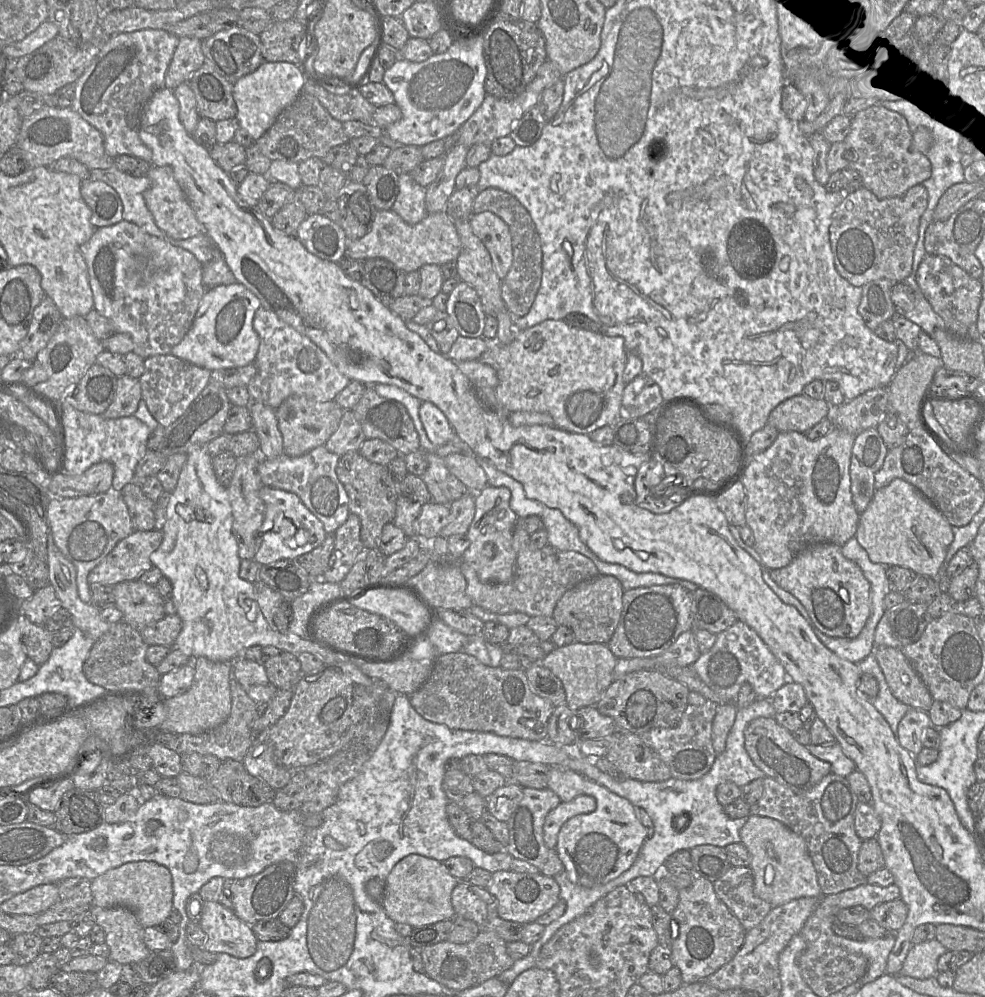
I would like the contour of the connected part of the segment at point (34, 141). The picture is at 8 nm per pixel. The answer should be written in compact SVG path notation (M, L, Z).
M44 105L39 111L23 118L15 146L22 152L28 168L51 167L58 159L71 157L92 171L112 167L115 159L107 155L102 133L72 107L55 108Z

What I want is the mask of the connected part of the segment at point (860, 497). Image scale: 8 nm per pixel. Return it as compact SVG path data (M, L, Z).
M871 428L856 436L850 460L851 493L854 506L863 513L875 494L875 474L888 453L877 429Z

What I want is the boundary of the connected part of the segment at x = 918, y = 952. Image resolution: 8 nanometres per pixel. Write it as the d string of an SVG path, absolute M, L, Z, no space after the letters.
M936 939L912 945L899 974L916 979L936 977L938 958L946 951Z

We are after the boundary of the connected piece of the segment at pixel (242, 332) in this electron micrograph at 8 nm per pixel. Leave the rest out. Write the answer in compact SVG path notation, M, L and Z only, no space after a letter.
M239 282L207 289L192 326L181 342L172 348L171 355L211 372L253 363L260 344L253 319L260 306L259 299Z

